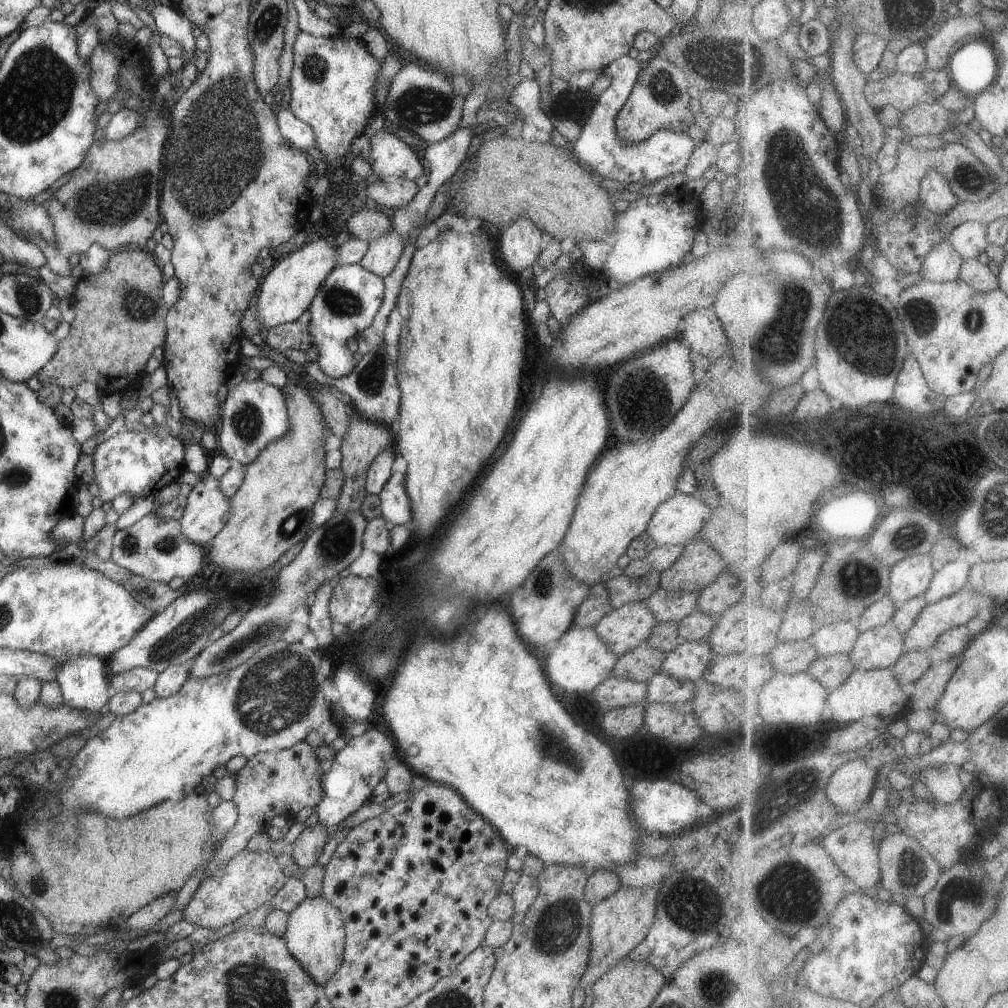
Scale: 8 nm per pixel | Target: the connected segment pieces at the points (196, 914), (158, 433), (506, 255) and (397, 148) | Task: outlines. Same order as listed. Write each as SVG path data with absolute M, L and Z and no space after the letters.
M244 849L231 858L219 871L202 880L192 900L183 908L184 920L216 931L225 924L238 920L244 914L260 908L263 904L268 904L288 879L289 877L278 865L276 854L270 850L259 854Z
M164 425L156 429L147 426L139 426L128 431L126 428L114 436L97 445L92 455L94 465L94 482L98 485L98 497L103 502L114 500L119 494L128 493L134 499L147 497L158 493L165 486L173 483L185 470L185 445L180 437L173 437L168 426Z
M520 217L516 219L508 228L502 229L500 238L500 256L504 264L517 275L532 266L539 257L543 249L542 232L534 226L531 220Z
M380 129L370 136L369 163L373 179L405 178L416 181L424 169L416 154L394 134Z

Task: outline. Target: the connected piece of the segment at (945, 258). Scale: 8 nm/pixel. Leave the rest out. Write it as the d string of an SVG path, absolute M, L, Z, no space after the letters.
M952 240L936 245L928 255L923 281L943 283L961 278L967 258L955 247Z

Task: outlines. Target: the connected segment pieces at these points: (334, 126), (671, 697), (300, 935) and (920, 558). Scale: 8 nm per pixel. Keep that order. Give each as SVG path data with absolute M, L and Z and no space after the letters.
M300 30L294 42L293 54L290 110L296 118L312 128L315 146L328 163L347 159L350 156L352 141L363 134L370 117L378 112L375 105L375 86L381 63L368 52L361 38L346 39L342 33L327 38L315 37Z
M660 671L649 681L646 703L687 703L695 697L696 684L681 681Z
M306 897L296 910L288 914L284 934L290 954L319 986L324 986L341 967L345 947L343 915L324 897Z
M918 554L900 562L894 568L894 584L892 584L892 596L898 608L906 606L916 596L924 596L930 590L934 574L936 568L934 558L930 554Z

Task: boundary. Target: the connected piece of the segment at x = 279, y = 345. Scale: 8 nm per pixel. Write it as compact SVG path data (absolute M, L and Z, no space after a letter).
M306 309L295 321L273 326L263 332L266 346L275 352L306 351L313 344L309 331L311 312Z

